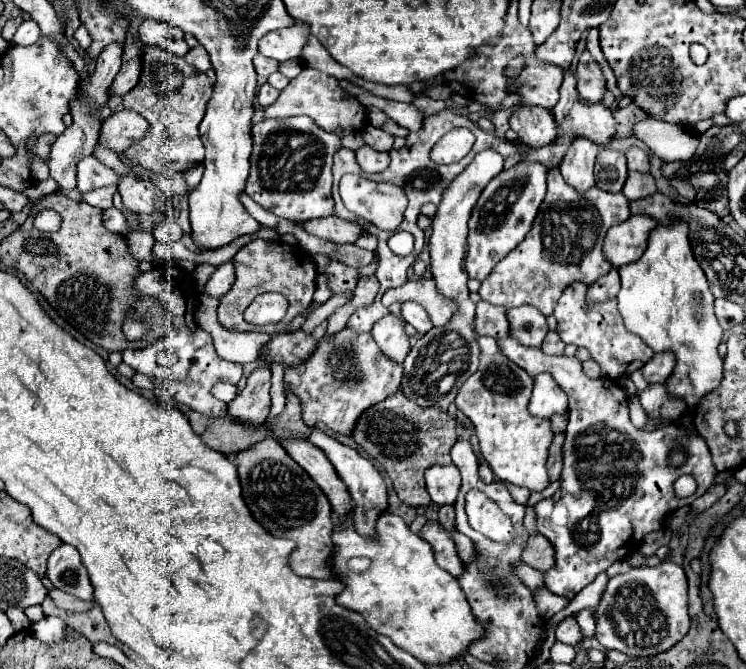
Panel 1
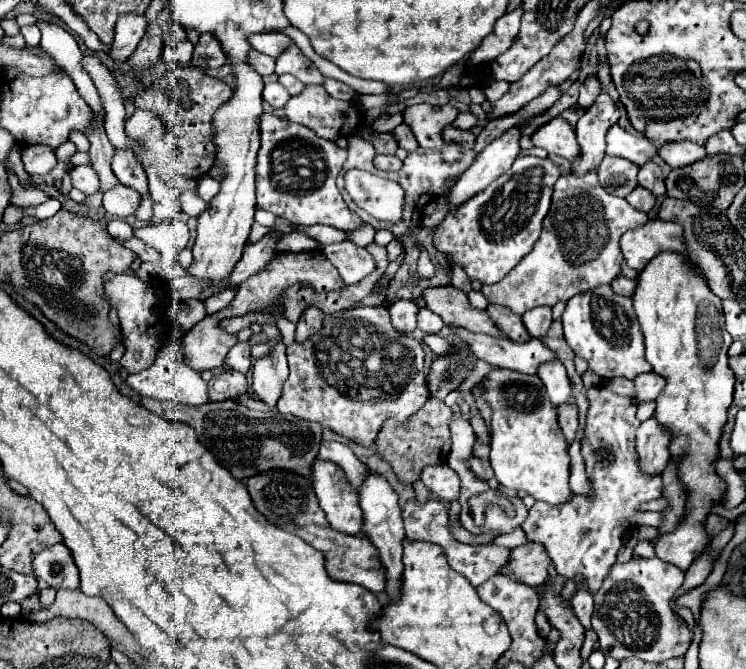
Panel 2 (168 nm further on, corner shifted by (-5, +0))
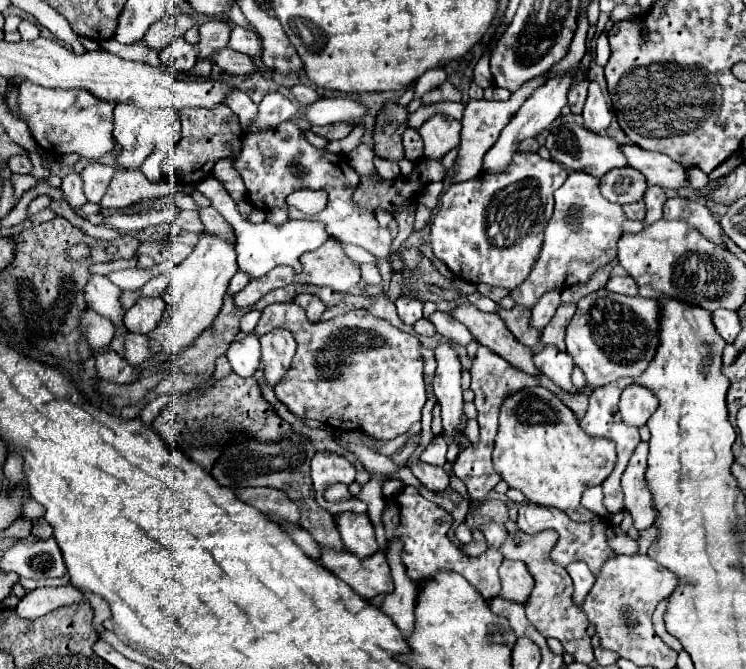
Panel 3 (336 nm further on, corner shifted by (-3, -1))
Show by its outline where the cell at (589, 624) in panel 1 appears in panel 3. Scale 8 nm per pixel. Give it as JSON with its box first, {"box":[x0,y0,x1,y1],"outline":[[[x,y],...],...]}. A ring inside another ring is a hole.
{"box":[567,562,595,606],"outline":[[[581,562],[569,564],[567,572],[569,572],[569,576],[573,578],[573,584],[575,584],[573,600],[575,600],[577,606],[581,606],[583,600],[585,600],[585,596],[587,596],[587,592],[589,592],[589,588],[591,588],[593,582],[595,582],[595,576],[593,576],[593,572],[589,572],[587,564],[581,564]]]}

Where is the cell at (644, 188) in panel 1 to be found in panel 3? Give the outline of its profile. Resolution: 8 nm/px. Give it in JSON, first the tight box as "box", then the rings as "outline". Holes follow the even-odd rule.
{"box":[623,202,645,220],"outline":[[[633,202],[623,206],[623,212],[629,220],[643,220],[645,218],[645,202]]]}

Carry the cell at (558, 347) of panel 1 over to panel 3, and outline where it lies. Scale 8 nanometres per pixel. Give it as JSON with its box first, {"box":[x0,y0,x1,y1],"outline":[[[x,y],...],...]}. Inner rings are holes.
{"box":[541,304,575,348],"outline":[[[561,304],[553,316],[553,320],[543,328],[541,342],[543,344],[555,344],[557,348],[565,348],[565,330],[569,320],[573,318],[575,304]]]}

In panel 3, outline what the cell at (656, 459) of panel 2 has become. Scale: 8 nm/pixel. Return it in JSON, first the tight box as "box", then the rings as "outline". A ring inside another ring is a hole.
{"box":[621,442,657,530],"outline":[[[641,442],[635,448],[629,466],[621,478],[621,486],[625,492],[625,508],[631,514],[633,526],[637,530],[653,526],[653,520],[657,516],[653,508],[653,494],[645,482],[645,470],[647,470],[647,444]]]}

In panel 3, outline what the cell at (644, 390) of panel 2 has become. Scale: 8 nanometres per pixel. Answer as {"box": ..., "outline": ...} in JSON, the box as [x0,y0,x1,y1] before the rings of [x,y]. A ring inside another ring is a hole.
{"box":[619,384,659,428],"outline":[[[631,384],[623,390],[619,400],[619,412],[625,424],[641,428],[647,424],[651,414],[657,410],[659,400],[651,390],[639,384]]]}

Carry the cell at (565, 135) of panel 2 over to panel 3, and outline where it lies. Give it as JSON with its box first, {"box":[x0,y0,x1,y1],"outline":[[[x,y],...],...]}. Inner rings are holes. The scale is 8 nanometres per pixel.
{"box":[545,124,627,178],"outline":[[[571,124],[571,130],[561,128],[559,132],[551,132],[547,136],[545,146],[549,148],[553,160],[559,162],[561,166],[565,166],[569,170],[589,172],[591,176],[597,176],[597,178],[601,178],[605,172],[609,172],[613,168],[625,168],[627,166],[625,154],[621,152],[621,144],[617,144],[615,140],[611,140],[605,134],[597,136],[595,132],[589,132],[585,126],[579,126],[579,124]]]}

